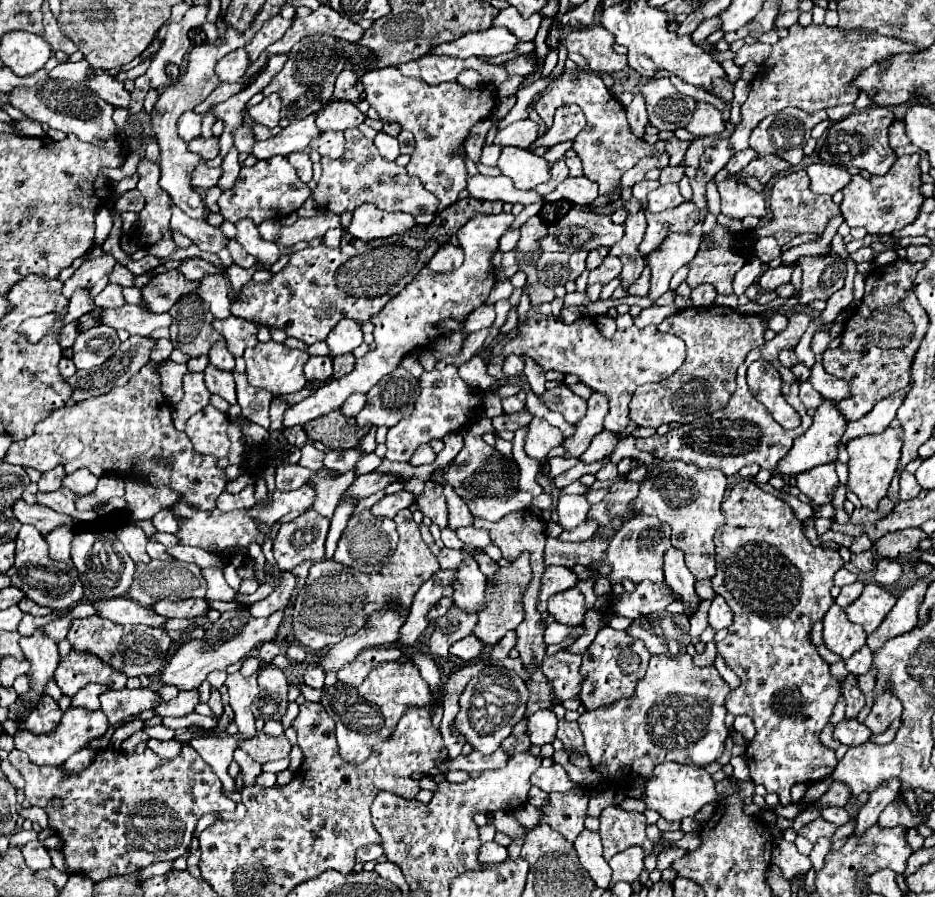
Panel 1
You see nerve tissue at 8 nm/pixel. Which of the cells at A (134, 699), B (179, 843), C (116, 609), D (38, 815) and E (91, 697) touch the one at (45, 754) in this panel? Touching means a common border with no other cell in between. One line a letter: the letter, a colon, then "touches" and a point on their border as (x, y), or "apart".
A: touches (105, 716)
B: touches (34, 762)
C: apart
D: apart
E: touches (85, 707)

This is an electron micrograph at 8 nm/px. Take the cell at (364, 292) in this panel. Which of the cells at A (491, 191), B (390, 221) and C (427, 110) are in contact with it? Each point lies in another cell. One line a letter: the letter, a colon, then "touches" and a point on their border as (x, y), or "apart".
A: touches (487, 200)
B: touches (379, 238)
C: touches (449, 206)

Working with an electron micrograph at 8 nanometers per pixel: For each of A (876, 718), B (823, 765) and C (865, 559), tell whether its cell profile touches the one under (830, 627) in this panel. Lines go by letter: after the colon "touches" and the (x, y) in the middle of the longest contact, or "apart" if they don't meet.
A: apart
B: touches (828, 610)
C: apart

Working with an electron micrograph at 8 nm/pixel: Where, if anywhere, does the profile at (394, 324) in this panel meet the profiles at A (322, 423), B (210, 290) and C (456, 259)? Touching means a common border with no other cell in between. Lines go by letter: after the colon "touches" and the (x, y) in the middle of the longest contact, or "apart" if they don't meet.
A: touches (321, 415)
B: apart
C: touches (454, 268)

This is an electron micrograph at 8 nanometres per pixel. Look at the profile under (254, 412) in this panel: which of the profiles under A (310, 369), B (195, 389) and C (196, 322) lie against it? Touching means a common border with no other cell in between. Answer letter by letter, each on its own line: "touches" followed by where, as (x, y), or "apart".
A: apart
B: apart
C: apart

